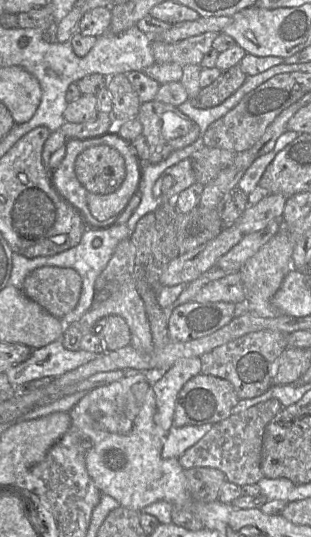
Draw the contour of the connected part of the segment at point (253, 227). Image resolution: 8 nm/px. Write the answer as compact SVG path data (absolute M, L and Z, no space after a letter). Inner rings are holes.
M269 194L255 205L249 205L235 223L243 235L264 229L271 221L282 218L287 198Z

